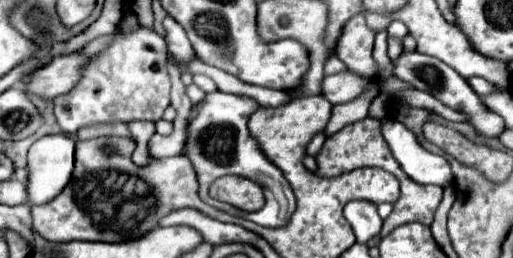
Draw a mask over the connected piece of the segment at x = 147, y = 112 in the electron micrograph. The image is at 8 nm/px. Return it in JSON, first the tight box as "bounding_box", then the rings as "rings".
{"bounding_box":[53,25,169,133],"rings":[[[137,25],[137,29],[125,33],[121,29],[115,31],[113,41],[101,49],[99,53],[91,55],[89,61],[81,69],[79,83],[65,95],[59,95],[53,99],[55,103],[55,117],[63,133],[77,133],[79,127],[91,125],[91,123],[103,123],[103,121],[121,121],[129,123],[135,119],[145,121],[157,121],[161,119],[163,111],[169,105],[169,75],[167,75],[167,43],[165,39],[155,33],[149,27]]]}

